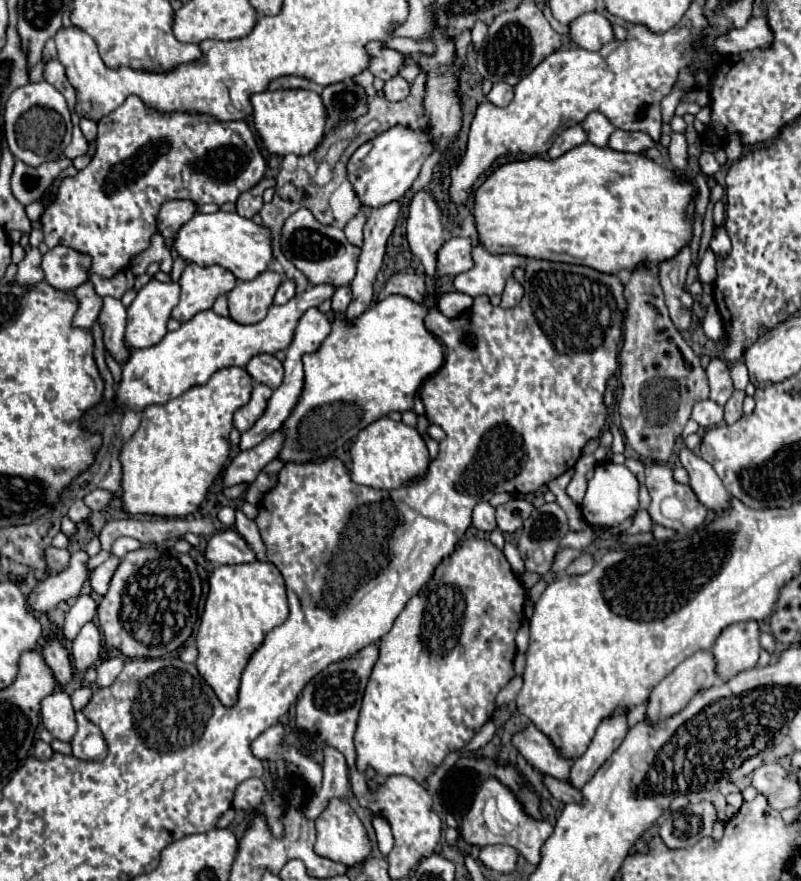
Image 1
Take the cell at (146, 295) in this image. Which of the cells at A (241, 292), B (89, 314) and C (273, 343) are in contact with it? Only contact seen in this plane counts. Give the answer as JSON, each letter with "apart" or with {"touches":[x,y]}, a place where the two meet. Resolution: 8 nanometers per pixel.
{"A":"apart","B":"apart","C":{"touches":[150,346]}}

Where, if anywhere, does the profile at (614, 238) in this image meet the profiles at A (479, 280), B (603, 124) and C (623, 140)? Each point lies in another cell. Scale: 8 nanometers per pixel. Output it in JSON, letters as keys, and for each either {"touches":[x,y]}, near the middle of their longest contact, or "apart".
{"A":{"touches":[498,253]},"B":{"touches":[596,145]},"C":{"touches":[622,151]}}

